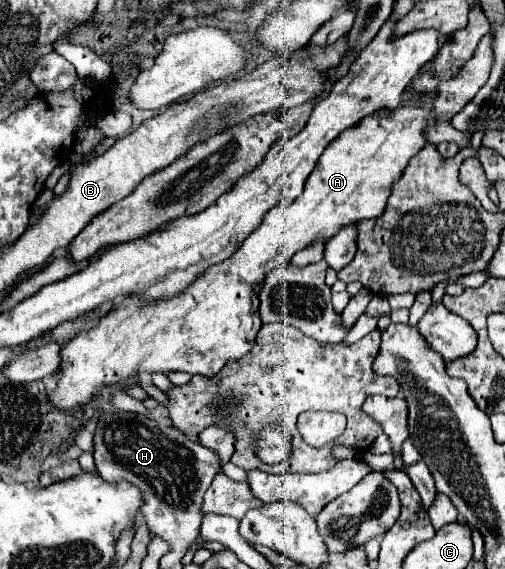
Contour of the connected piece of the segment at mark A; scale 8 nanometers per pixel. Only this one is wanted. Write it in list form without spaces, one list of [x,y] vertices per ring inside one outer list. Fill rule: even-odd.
[[[426,100],[426,108],[398,108],[394,116],[390,116],[390,112],[378,114],[368,116],[366,120],[362,120],[360,126],[342,132],[342,136],[338,136],[338,140],[334,140],[320,156],[314,172],[306,180],[304,192],[290,206],[278,206],[268,210],[264,214],[262,224],[242,242],[242,246],[228,260],[210,266],[202,274],[202,280],[198,280],[198,284],[192,284],[186,292],[182,292],[182,296],[176,296],[174,300],[164,300],[162,304],[138,304],[138,300],[118,300],[118,304],[114,304],[114,308],[96,326],[78,332],[60,352],[60,380],[56,388],[48,392],[48,400],[58,410],[78,412],[96,394],[100,394],[104,386],[124,382],[130,376],[136,378],[140,372],[190,372],[214,378],[228,360],[236,360],[238,356],[250,352],[262,324],[258,316],[258,290],[266,274],[282,264],[288,264],[298,250],[310,246],[312,242],[330,240],[330,236],[334,236],[338,228],[364,218],[382,216],[392,182],[398,180],[410,156],[418,154],[426,144],[424,130],[428,128],[426,120],[430,120],[430,100]]]

